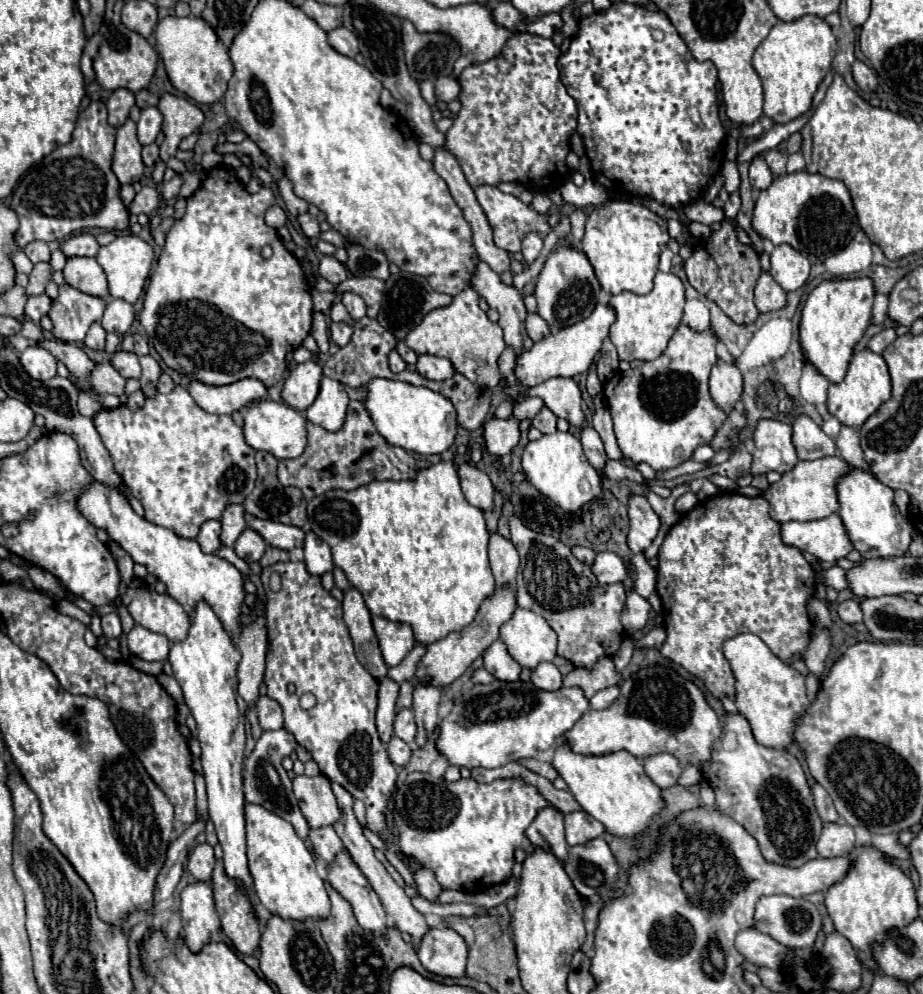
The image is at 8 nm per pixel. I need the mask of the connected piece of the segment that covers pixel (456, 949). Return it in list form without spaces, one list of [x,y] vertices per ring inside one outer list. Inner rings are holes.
[[[432,928],[418,948],[418,958],[424,970],[430,974],[442,978],[460,978],[466,974],[468,948],[458,932]]]

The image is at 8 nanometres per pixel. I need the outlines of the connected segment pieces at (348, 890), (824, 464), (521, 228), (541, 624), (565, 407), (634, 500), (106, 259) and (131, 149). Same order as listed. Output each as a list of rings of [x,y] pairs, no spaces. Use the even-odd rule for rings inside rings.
[[[344,850],[344,856],[336,856],[336,864],[328,866],[328,882],[332,888],[350,902],[354,916],[358,924],[376,934],[384,936],[388,930],[388,916],[384,912],[384,906],[380,904],[380,898],[376,892],[372,892],[372,886],[364,876],[360,876],[360,870],[352,860],[348,860],[348,852]]]
[[[840,456],[798,462],[794,470],[782,474],[782,478],[776,484],[770,484],[770,488],[764,492],[764,498],[770,502],[770,516],[782,524],[788,520],[820,520],[838,512],[840,504],[836,496],[836,484],[850,470],[852,466]]]
[[[478,186],[474,192],[478,198],[478,204],[482,206],[482,210],[484,210],[484,214],[486,214],[486,218],[494,230],[494,242],[498,248],[514,254],[514,252],[520,252],[522,240],[526,234],[536,232],[544,238],[552,232],[552,226],[548,224],[548,216],[536,212],[530,204],[524,204],[520,198],[516,198],[512,194],[504,194],[496,186]]]
[[[516,608],[512,618],[500,628],[500,640],[506,644],[508,654],[524,668],[536,668],[540,662],[552,662],[556,658],[556,632],[548,626],[542,616]]]
[[[552,378],[546,380],[528,392],[530,396],[538,396],[544,404],[558,416],[568,420],[572,426],[582,428],[584,412],[582,412],[582,396],[580,388],[572,378]]]
[[[630,496],[628,502],[630,516],[630,532],[628,532],[628,548],[632,554],[644,552],[658,534],[660,518],[648,504],[644,496]]]
[[[126,234],[126,236],[118,236],[114,242],[102,246],[96,254],[96,260],[106,272],[108,286],[110,286],[110,296],[112,298],[122,298],[122,300],[134,304],[142,296],[144,284],[150,276],[152,262],[154,262],[154,250],[142,238],[138,238],[134,234]]]
[[[128,118],[126,124],[118,128],[116,152],[112,160],[112,170],[118,176],[120,184],[134,184],[144,174],[144,162],[140,152],[142,144],[136,138],[136,122]]]

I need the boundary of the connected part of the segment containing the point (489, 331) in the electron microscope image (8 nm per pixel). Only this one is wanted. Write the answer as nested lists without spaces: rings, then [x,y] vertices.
[[[468,288],[454,296],[450,306],[436,308],[406,336],[406,346],[416,354],[442,356],[452,362],[454,370],[478,384],[480,388],[494,388],[502,380],[498,370],[498,356],[504,352],[506,344],[502,338],[502,328],[496,322],[490,322],[486,312],[478,306],[478,294]]]

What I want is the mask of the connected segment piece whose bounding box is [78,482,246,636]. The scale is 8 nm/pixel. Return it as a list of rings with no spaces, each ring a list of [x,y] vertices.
[[[100,482],[90,484],[82,492],[78,508],[94,526],[106,528],[110,538],[118,542],[136,564],[146,566],[150,574],[164,582],[166,594],[172,596],[182,608],[192,612],[200,602],[206,602],[220,618],[224,630],[230,636],[240,634],[240,614],[246,596],[244,578],[228,560],[218,558],[216,554],[204,554],[196,540],[180,538],[172,530],[150,524],[146,518],[140,518],[122,492],[116,492],[116,488],[108,488]]]

